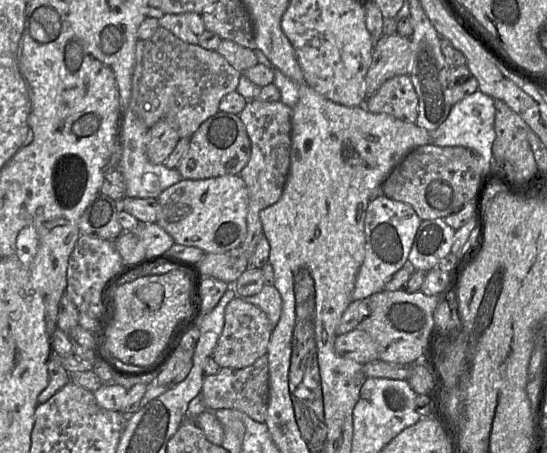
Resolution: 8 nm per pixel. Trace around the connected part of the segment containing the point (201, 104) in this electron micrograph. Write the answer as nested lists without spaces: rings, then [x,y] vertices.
[[[159,27],[144,42],[136,114],[148,129],[165,119],[171,122],[179,138],[190,138],[205,120],[220,111],[222,98],[236,91],[241,75],[216,50],[185,43]]]

